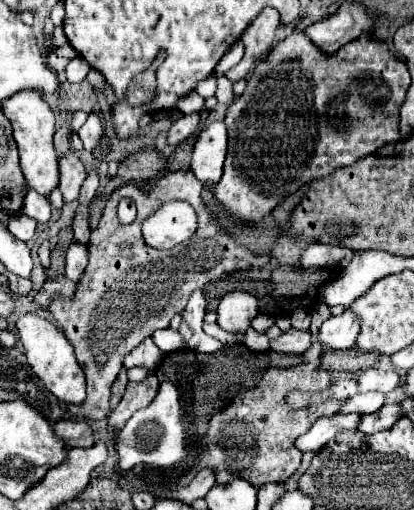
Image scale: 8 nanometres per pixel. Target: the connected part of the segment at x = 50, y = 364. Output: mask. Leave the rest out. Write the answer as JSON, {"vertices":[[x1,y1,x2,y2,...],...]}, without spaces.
{"vertices":[[27,313,23,317,17,319,17,337,19,343,25,351,25,357,33,369,33,373,43,381,43,385,63,403,67,405,81,405,85,401,85,375,83,369,79,367,73,347,67,341,65,333,61,329,57,329,51,321,35,315,35,313]]}

